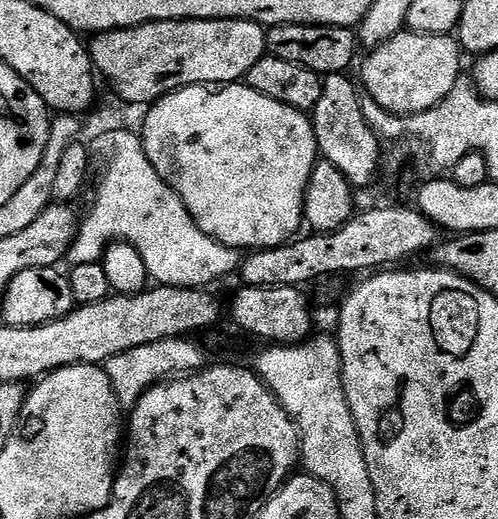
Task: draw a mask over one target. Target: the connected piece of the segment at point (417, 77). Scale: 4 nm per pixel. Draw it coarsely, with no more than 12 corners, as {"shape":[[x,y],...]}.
{"shape":[[404,30],[360,83],[383,110],[431,110],[463,74],[452,35]]}

